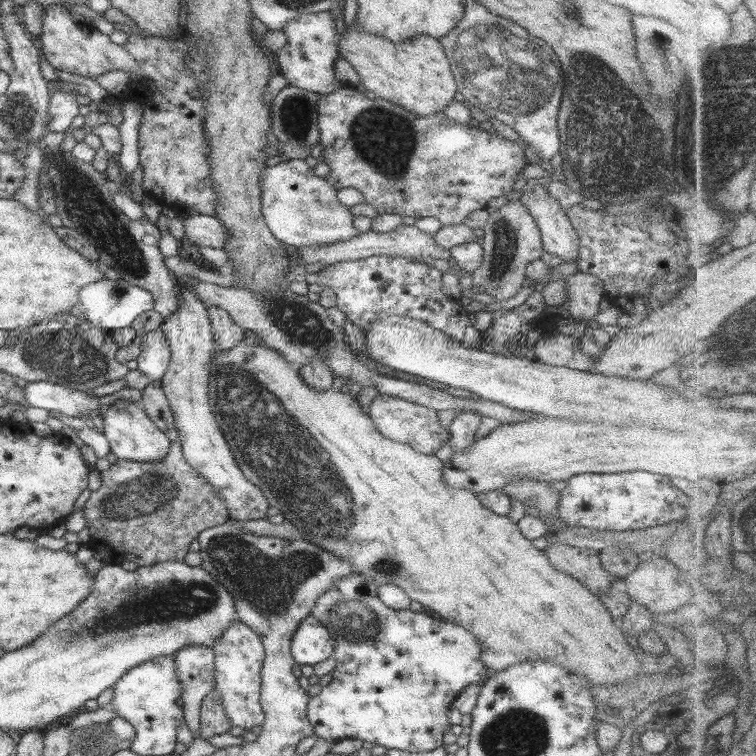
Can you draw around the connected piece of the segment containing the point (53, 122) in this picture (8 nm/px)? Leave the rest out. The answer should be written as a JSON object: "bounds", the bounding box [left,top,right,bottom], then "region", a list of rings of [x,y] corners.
{"bounds":[48,90,79,132],"region":[[[56,90],[48,106],[48,132],[66,132],[72,129],[72,120],[79,115],[79,108],[74,93]]]}

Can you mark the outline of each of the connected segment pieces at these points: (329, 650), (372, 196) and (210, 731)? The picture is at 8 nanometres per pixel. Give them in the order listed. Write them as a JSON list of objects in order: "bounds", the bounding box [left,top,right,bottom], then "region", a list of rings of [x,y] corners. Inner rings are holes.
[{"bounds":[291,615,338,667],"region":[[[310,615],[300,623],[292,637],[291,654],[297,664],[314,667],[333,656],[336,644],[338,637]]]},{"bounds":[318,85,530,226],"region":[[[343,85],[336,89],[336,91],[328,94],[318,95],[318,126],[321,134],[320,146],[322,147],[322,154],[320,155],[322,161],[330,166],[330,173],[325,177],[328,182],[336,191],[343,190],[344,188],[356,188],[363,195],[363,202],[369,204],[376,209],[378,215],[390,214],[401,215],[402,217],[412,217],[415,219],[422,219],[427,217],[436,218],[442,226],[459,226],[465,225],[465,219],[475,211],[480,211],[487,208],[488,202],[493,198],[500,196],[512,196],[513,186],[516,183],[520,171],[530,163],[525,156],[525,151],[522,146],[514,141],[508,140],[497,132],[490,133],[483,129],[472,127],[468,123],[460,124],[445,115],[445,112],[438,112],[430,114],[430,116],[418,116],[412,114],[410,110],[392,104],[383,98],[370,99],[352,88],[349,85]]]},{"bounds":[199,689,233,741],"region":[[[213,689],[201,703],[199,731],[201,740],[209,741],[211,737],[229,733],[233,725],[228,722],[229,719],[224,712],[220,694]]]}]

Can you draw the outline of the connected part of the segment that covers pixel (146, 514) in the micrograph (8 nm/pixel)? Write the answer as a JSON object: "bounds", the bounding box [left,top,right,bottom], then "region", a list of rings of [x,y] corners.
{"bounds":[84,441,229,576],"region":[[[172,441],[170,446],[170,451],[168,455],[159,462],[133,462],[126,461],[123,459],[119,459],[118,462],[110,467],[109,470],[102,471],[102,485],[96,491],[94,491],[86,504],[84,505],[84,514],[85,514],[85,528],[88,528],[90,531],[91,541],[94,544],[93,550],[96,552],[96,556],[92,557],[92,559],[88,560],[85,564],[86,570],[88,570],[88,576],[94,576],[100,568],[104,568],[107,564],[120,565],[123,561],[131,560],[135,562],[139,567],[144,567],[160,562],[184,562],[184,557],[190,549],[190,543],[197,538],[197,536],[207,528],[212,528],[214,526],[218,526],[220,524],[224,524],[224,522],[228,522],[229,514],[228,510],[226,510],[226,504],[224,504],[224,500],[216,494],[216,488],[212,486],[212,484],[208,484],[206,479],[200,476],[200,472],[194,470],[192,466],[187,464],[187,461],[184,459],[182,453],[182,447],[180,442]]]}

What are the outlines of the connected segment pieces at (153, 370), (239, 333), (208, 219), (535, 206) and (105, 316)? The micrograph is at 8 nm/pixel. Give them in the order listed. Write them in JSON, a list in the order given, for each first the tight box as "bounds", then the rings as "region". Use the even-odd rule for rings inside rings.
[{"bounds":[137,328,172,381],"region":[[[158,328],[154,332],[148,332],[142,338],[140,345],[141,352],[137,358],[137,369],[148,376],[150,381],[161,380],[172,358],[164,330]]]},{"bounds":[207,306,246,351],"region":[[[210,306],[207,312],[211,321],[215,336],[215,348],[217,351],[226,351],[238,344],[238,341],[246,338],[244,329],[240,329],[228,315],[226,310],[218,306]]]},{"bounds":[184,215,229,249],"region":[[[191,215],[184,219],[185,239],[196,247],[224,249],[229,242],[229,232],[219,218],[207,215]]]},{"bounds":[515,186,579,262],"region":[[[536,186],[528,194],[515,194],[527,209],[541,232],[545,254],[554,254],[565,262],[578,262],[579,239],[567,212],[547,192],[544,186]]]},{"bounds":[78,279,154,330],"region":[[[100,279],[92,284],[86,284],[78,291],[80,308],[84,313],[85,320],[91,326],[98,326],[108,330],[118,330],[131,327],[131,323],[148,310],[153,310],[154,298],[150,292],[132,286],[125,280]]]}]

